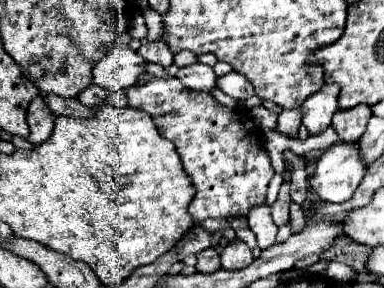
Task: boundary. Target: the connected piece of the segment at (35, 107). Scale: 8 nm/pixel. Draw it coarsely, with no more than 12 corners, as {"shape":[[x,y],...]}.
{"shape":[[40,95],[26,119],[28,143],[44,143],[52,135],[54,115]]}

